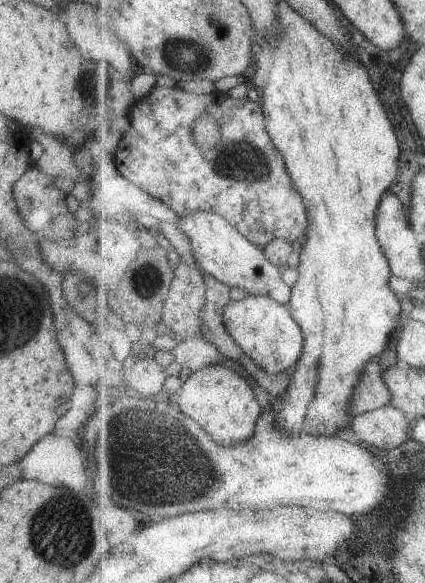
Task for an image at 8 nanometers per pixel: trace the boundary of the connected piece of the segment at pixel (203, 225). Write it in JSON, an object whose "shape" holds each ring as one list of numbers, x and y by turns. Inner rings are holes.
{"shape":[[202,210,200,214,180,216,177,224,190,238,199,266,207,275,214,275,232,288,244,288,250,295,264,294,282,304,290,304,293,287,284,280,283,268,276,266,268,258,265,247,258,246,229,218]]}

